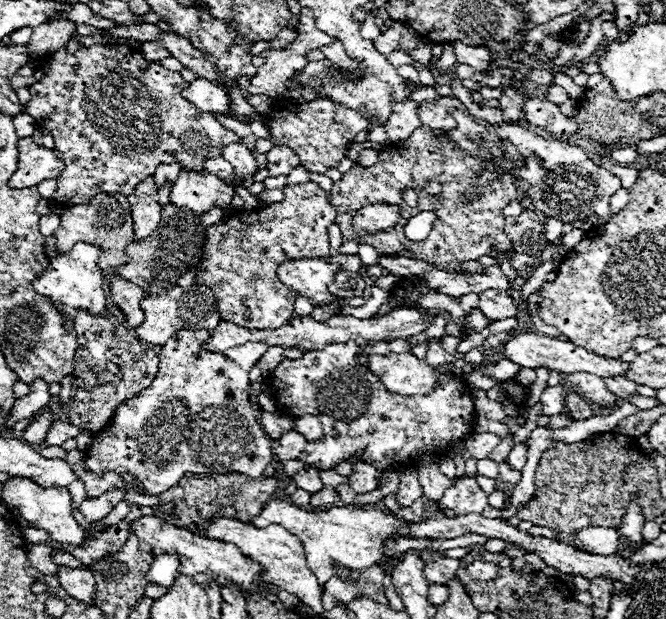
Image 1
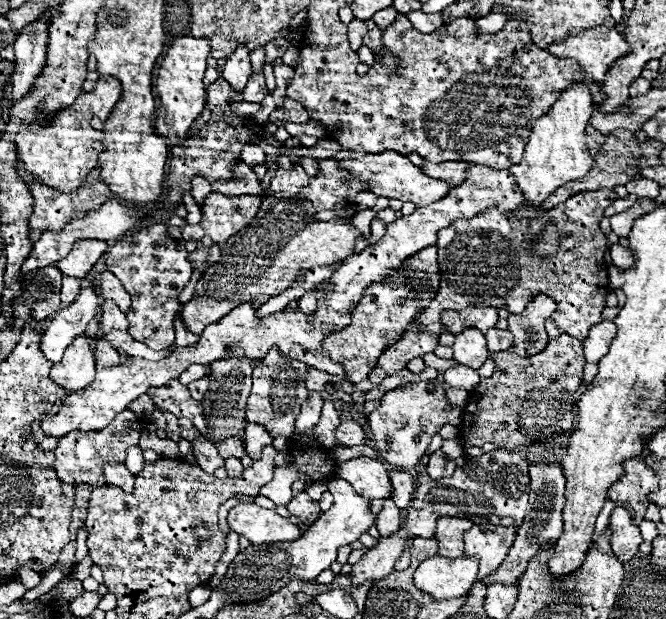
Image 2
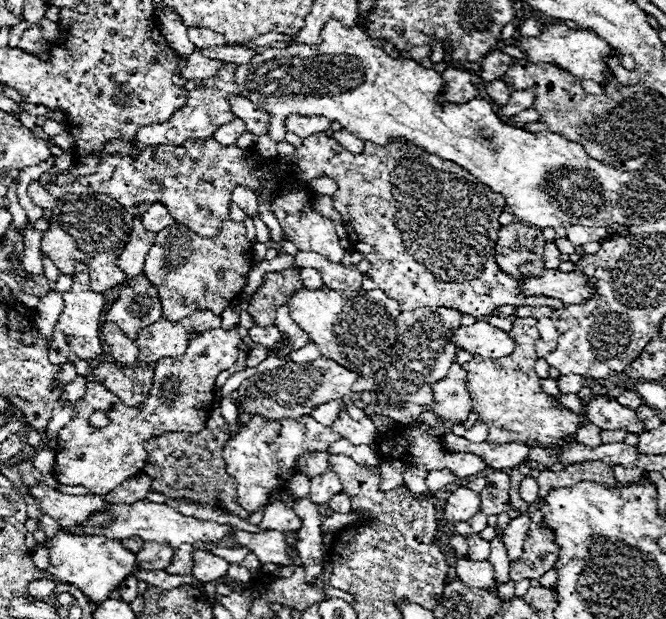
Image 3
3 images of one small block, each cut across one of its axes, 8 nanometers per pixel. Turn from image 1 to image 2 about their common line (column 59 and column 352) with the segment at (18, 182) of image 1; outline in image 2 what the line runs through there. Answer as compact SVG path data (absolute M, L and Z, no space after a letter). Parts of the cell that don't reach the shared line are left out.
M386 150L380 154L364 154L362 158L348 158L348 160L338 160L342 170L348 170L354 178L366 182L370 186L370 192L376 196L384 198L396 198L402 202L412 202L416 206L432 204L434 200L440 200L446 196L446 192L452 188L452 184L446 184L442 180L434 180L426 176L418 166L414 166L406 156L400 156L398 152Z

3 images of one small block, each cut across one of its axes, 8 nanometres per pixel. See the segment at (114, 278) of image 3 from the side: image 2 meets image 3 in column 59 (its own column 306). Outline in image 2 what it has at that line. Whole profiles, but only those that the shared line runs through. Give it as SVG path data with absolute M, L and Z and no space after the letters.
M268 192L254 222L222 246L220 260L208 266L196 284L194 298L182 306L180 320L188 332L200 334L208 324L216 324L244 302L260 308L270 296L290 288L302 268L312 270L314 266L330 266L336 260L350 256L360 232L348 224L348 218L318 222L314 214L316 208L302 196Z

